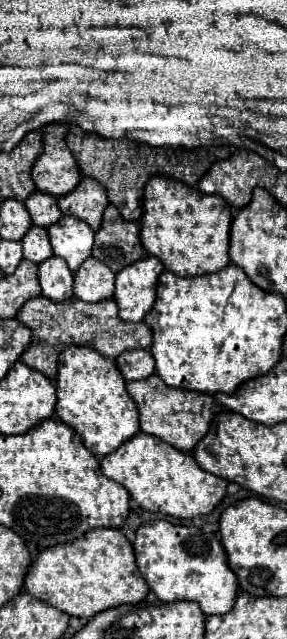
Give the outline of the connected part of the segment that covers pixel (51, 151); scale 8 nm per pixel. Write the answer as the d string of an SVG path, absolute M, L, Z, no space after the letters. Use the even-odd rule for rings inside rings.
M49 124L43 128L45 152L33 166L33 180L41 192L51 196L65 196L77 182L81 182L81 170L65 144L67 124Z

